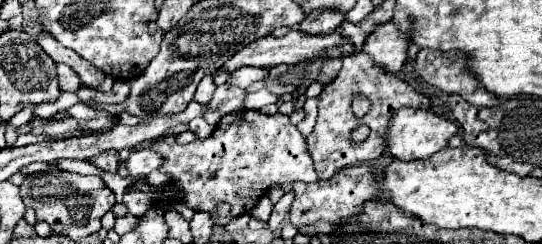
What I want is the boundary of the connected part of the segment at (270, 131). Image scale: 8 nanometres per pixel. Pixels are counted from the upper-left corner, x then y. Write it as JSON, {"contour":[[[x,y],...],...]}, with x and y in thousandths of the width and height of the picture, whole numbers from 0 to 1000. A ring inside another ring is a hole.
{"contour":[[[458,447],[432,455],[406,488],[384,570],[362,570],[347,594],[328,594],[321,561],[306,561],[284,586],[277,611],[288,611],[306,643],[295,701],[317,709],[317,750],[306,766],[314,775],[314,799],[325,807],[325,791],[336,791],[358,865],[384,865],[391,898],[410,922],[469,857],[480,807],[502,758],[587,742],[561,561],[535,504],[535,488],[517,463],[487,471],[480,455]],[[402,832],[424,840],[424,873],[417,889],[399,881]]]}

